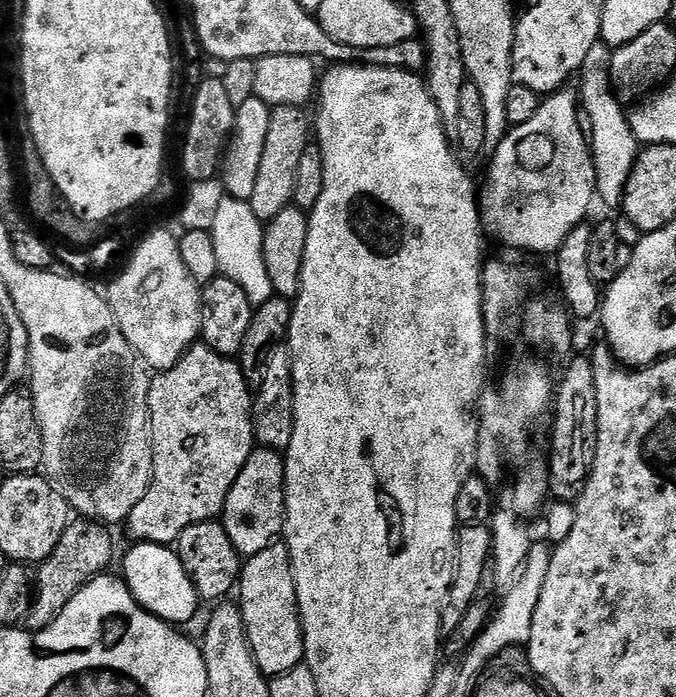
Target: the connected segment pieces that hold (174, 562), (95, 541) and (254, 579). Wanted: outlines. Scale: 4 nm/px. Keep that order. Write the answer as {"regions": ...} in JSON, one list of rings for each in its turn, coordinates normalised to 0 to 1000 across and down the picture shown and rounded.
{"regions":[[[[201,778],[183,798],[183,822],[180,831],[194,846],[197,858],[223,884],[256,898],[272,898],[290,884],[290,877],[299,871],[296,854],[284,839],[283,829],[275,824],[265,798],[253,785],[223,778]]],[[[129,743],[114,747],[114,752],[112,747],[102,750],[83,788],[58,811],[59,826],[56,821],[50,832],[50,865],[44,872],[49,902],[67,901],[124,839],[132,838],[141,826],[149,825],[158,816],[154,813],[166,803],[161,759]]],[[[404,778],[393,789],[365,799],[359,805],[352,834],[352,871],[361,888],[362,911],[377,947],[392,971],[407,973],[439,957],[450,944],[450,912],[444,897],[444,881],[438,869],[438,832],[432,826],[432,803],[426,798],[426,782]]]]}

